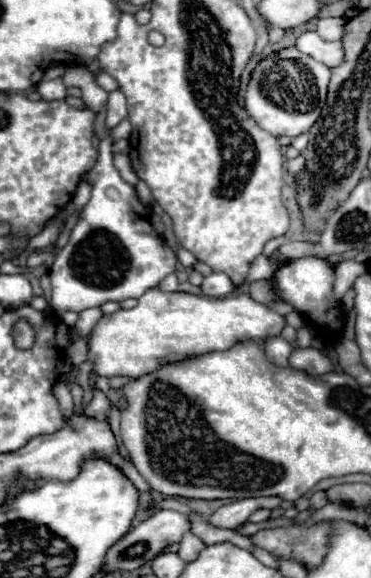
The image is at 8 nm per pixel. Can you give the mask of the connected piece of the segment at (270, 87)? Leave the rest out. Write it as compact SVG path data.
M295 47L283 49L271 57L265 57L255 67L245 95L245 109L259 123L259 127L271 131L271 135L297 137L307 133L319 119L327 99L329 79L331 69L327 65L315 61L309 55L303 55Z

